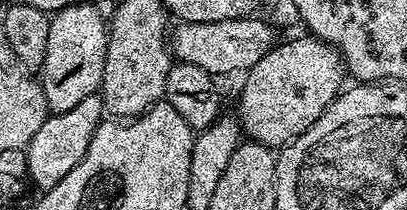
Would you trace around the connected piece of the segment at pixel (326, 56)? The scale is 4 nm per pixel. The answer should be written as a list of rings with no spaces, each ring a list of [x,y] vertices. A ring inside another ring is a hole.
[[[302,34],[274,48],[242,77],[237,119],[248,141],[282,149],[309,130],[344,87],[343,58],[333,45]]]

